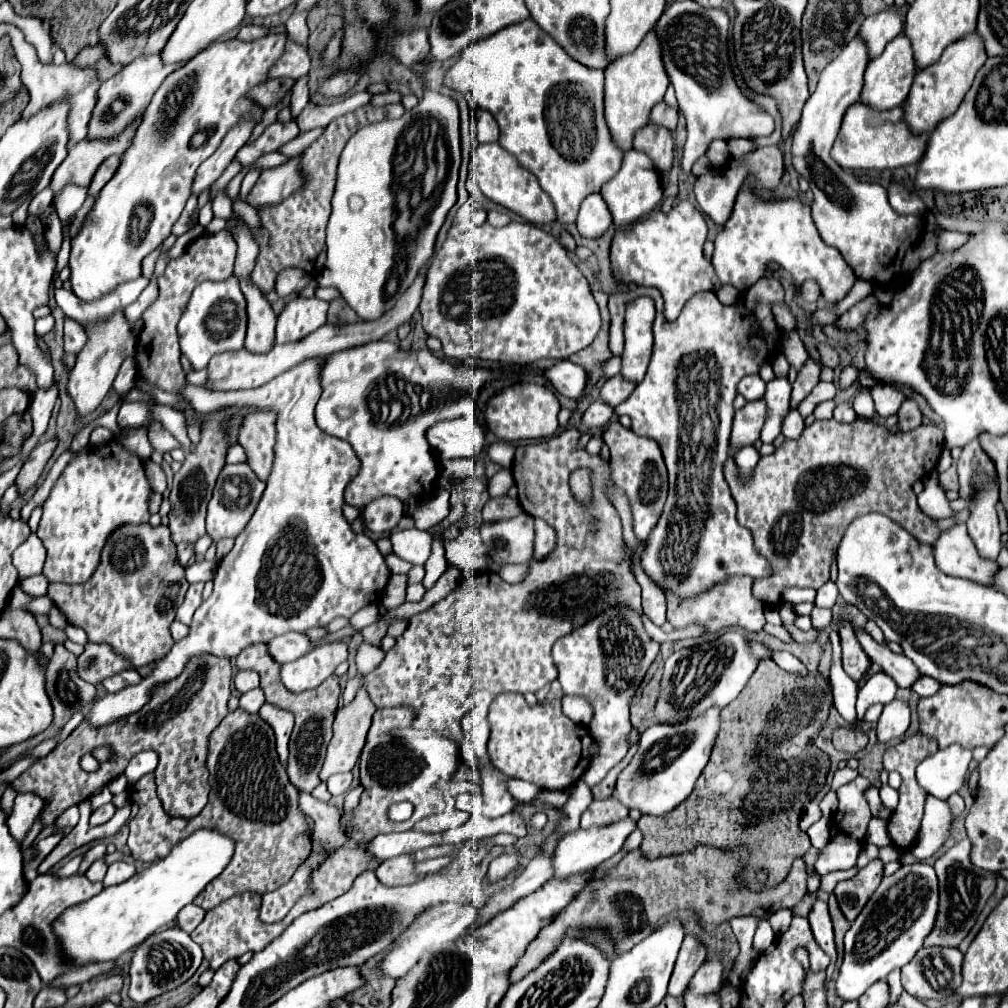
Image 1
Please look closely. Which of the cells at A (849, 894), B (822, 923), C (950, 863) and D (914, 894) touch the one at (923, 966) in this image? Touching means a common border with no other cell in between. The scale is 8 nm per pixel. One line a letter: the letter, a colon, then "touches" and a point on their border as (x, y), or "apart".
A: apart
B: apart
C: touches (940, 945)
D: touches (911, 958)

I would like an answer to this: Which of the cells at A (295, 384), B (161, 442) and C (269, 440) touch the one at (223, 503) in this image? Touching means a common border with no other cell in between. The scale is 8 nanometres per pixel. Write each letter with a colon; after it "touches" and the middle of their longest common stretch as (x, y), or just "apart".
A: touches (253, 512)
B: apart
C: touches (255, 472)

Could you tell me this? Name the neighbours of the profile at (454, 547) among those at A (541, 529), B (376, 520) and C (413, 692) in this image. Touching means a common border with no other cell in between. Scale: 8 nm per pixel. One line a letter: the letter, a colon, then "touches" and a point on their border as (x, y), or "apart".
A: apart
B: apart
C: touches (475, 571)

